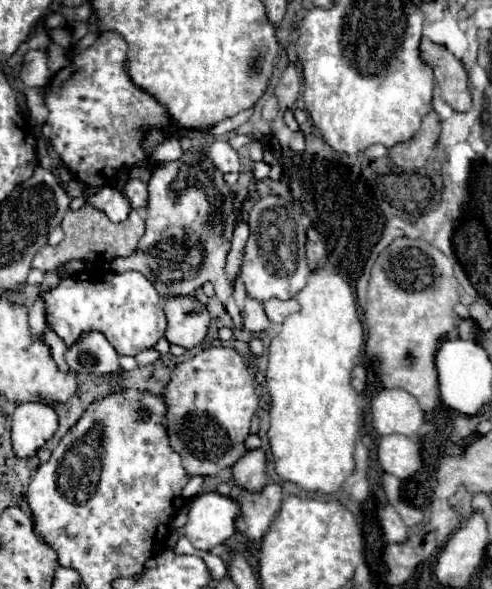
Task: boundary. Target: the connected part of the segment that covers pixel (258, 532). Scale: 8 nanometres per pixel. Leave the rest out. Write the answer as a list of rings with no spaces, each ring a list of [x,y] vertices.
[[[267,484],[261,492],[243,490],[239,496],[241,512],[235,520],[237,530],[251,542],[259,542],[261,536],[269,530],[271,520],[275,518],[283,500],[279,484]]]

